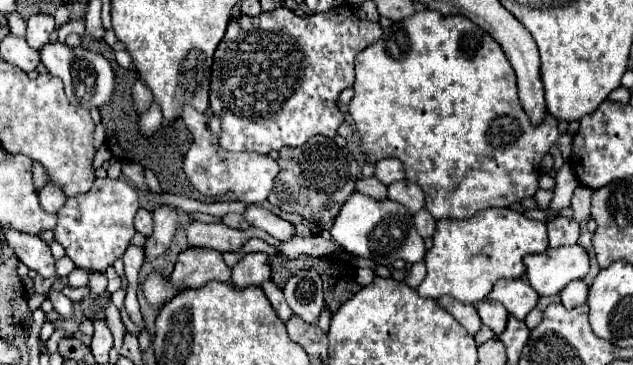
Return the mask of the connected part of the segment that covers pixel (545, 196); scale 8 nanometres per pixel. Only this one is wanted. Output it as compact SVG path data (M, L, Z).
M539 188L534 195L534 199L537 202L537 208L545 210L549 207L549 204L553 197L553 190L545 190Z

